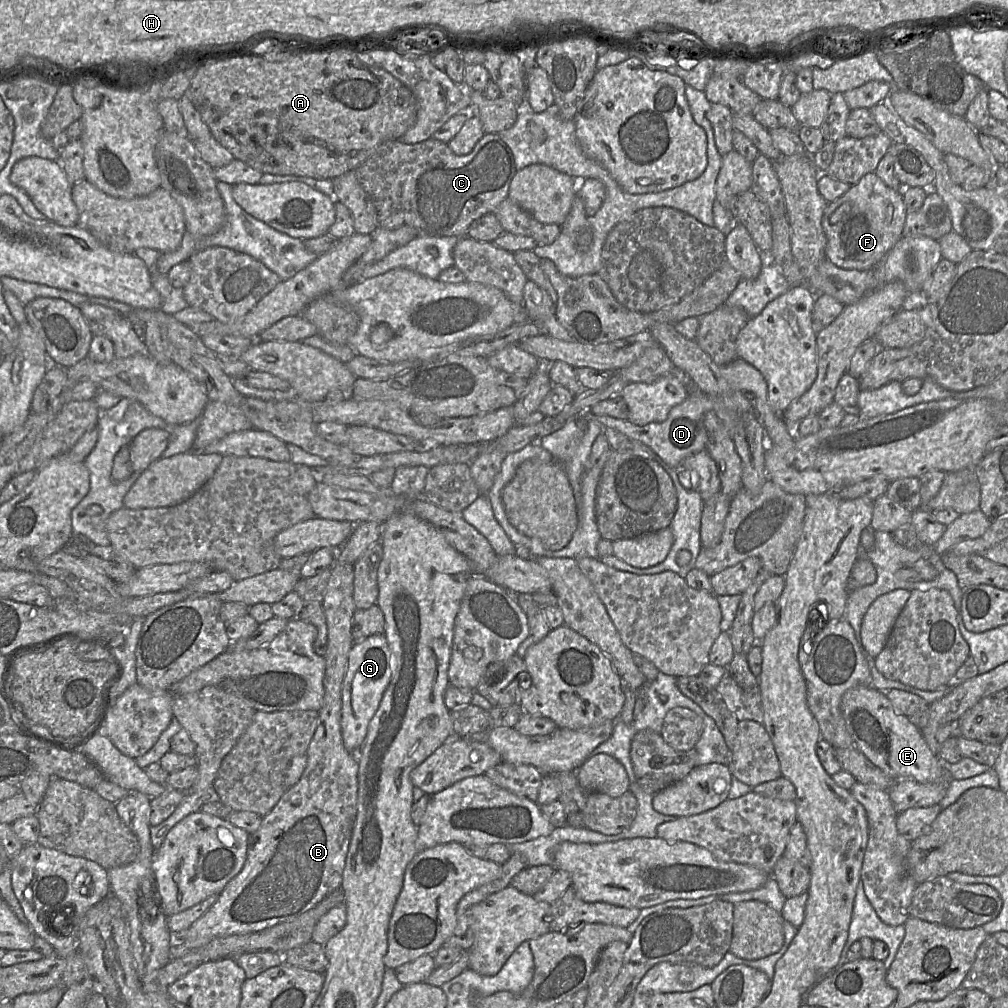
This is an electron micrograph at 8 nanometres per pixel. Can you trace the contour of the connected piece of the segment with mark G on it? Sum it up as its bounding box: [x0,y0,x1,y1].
[341,634,391,755]

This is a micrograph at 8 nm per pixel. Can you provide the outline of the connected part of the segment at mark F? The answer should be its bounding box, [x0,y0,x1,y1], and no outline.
[822,172,906,271]

